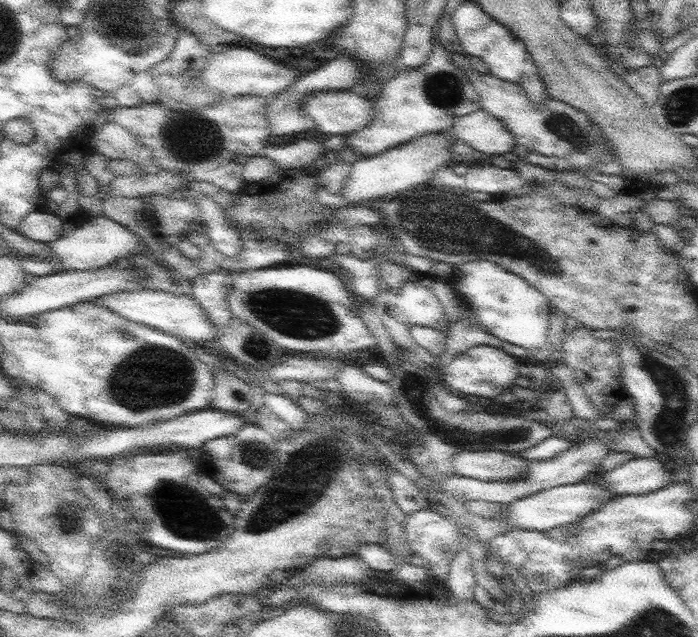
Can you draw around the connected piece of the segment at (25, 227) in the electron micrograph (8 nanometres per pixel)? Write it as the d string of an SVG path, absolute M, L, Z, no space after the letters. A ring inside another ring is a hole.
M38 210L24 216L18 230L29 239L52 243L62 236L63 221L56 212Z

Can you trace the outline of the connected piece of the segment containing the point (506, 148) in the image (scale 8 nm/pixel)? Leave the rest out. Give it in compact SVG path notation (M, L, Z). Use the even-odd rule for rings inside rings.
M484 110L460 116L450 130L454 131L457 140L484 154L510 153L516 146L504 122Z

